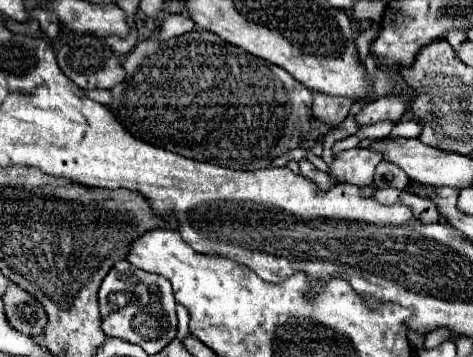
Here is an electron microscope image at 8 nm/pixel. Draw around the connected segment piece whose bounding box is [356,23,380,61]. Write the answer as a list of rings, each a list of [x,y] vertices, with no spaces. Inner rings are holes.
[[[372,23],[372,25],[358,37],[356,47],[358,47],[358,53],[360,53],[362,61],[368,57],[368,53],[370,53],[370,45],[376,41],[378,33],[380,33],[380,25],[378,25],[378,23]]]

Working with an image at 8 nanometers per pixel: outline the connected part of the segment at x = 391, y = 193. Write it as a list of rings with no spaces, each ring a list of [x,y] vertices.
[[[394,188],[380,189],[380,191],[374,193],[374,199],[378,203],[382,203],[382,205],[392,205],[392,203],[396,203],[400,199],[400,194],[401,191]]]

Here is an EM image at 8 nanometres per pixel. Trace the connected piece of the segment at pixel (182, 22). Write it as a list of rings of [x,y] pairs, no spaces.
[[[166,15],[164,19],[160,19],[158,29],[160,29],[160,41],[166,41],[170,37],[178,37],[182,33],[192,31],[194,23],[192,19],[182,17],[182,15]]]

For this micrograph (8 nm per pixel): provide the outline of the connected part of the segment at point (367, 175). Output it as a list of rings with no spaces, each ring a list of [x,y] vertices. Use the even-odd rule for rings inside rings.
[[[360,147],[348,149],[334,155],[328,173],[338,183],[352,183],[358,187],[368,187],[372,185],[374,167],[380,163],[380,159],[382,157],[370,149],[360,149]]]

